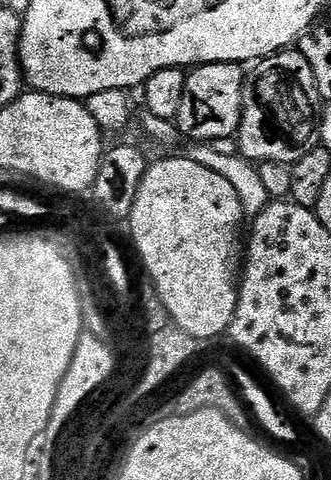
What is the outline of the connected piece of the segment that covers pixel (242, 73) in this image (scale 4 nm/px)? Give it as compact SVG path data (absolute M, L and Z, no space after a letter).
M202 63L190 70L185 76L183 101L179 109L175 126L189 141L215 141L213 139L232 140L241 124L241 106L245 88L246 68L239 63Z

